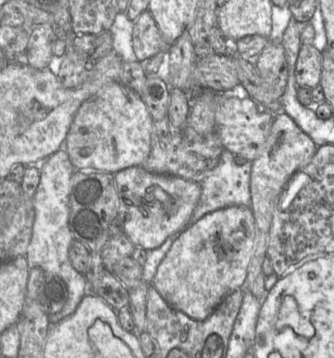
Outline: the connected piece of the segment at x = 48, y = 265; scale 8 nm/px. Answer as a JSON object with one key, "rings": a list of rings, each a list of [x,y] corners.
{"rings":[[[64,145],[54,154],[39,164],[40,181],[33,196],[35,218],[32,237],[26,251],[26,260],[30,268],[39,267],[45,273],[52,273],[67,285],[68,299],[62,310],[48,315],[51,325],[57,324],[72,315],[83,297],[88,293],[88,283],[83,274],[76,271],[69,259],[69,247],[74,240],[70,231],[69,220],[69,194],[71,177],[75,171]]]}

